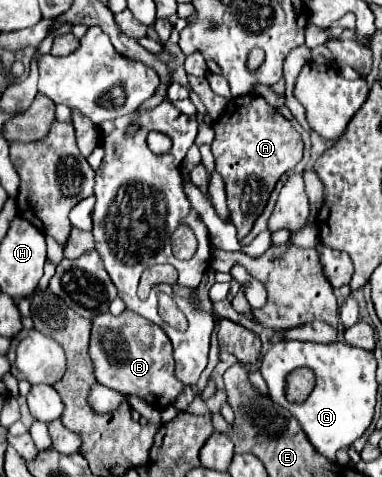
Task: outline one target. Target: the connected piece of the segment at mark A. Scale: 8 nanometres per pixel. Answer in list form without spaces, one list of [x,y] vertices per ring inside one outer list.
[[[253,93],[231,99],[225,113],[213,121],[213,131],[215,139],[211,149],[215,157],[215,171],[223,177],[231,223],[237,227],[239,239],[243,239],[267,205],[279,177],[301,161],[303,141],[275,107]]]

